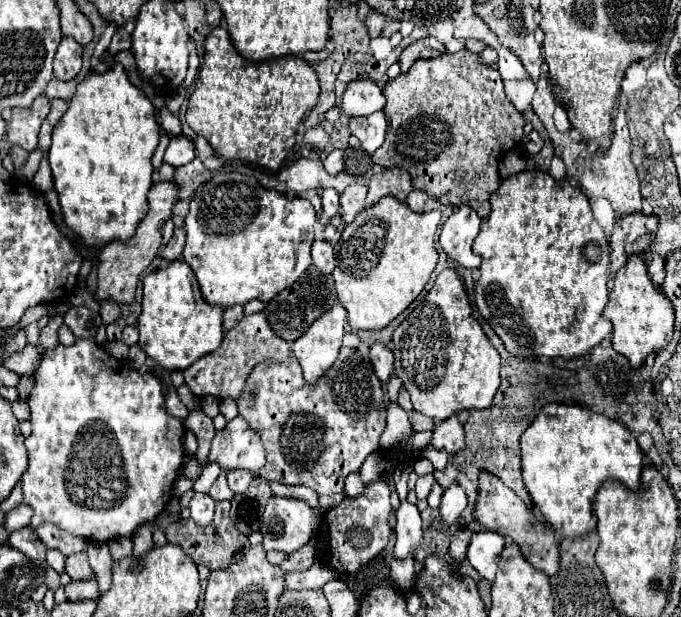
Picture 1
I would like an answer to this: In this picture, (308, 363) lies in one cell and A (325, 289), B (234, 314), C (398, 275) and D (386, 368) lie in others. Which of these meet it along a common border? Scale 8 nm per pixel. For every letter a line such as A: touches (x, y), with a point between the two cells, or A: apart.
A: touches (314, 322)
B: apart
C: touches (346, 313)
D: apart

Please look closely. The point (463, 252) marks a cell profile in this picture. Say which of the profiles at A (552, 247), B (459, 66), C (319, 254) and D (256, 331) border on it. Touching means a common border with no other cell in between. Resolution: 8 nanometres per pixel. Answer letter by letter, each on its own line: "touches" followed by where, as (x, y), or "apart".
A: touches (472, 244)
B: touches (472, 207)
C: apart
D: apart

